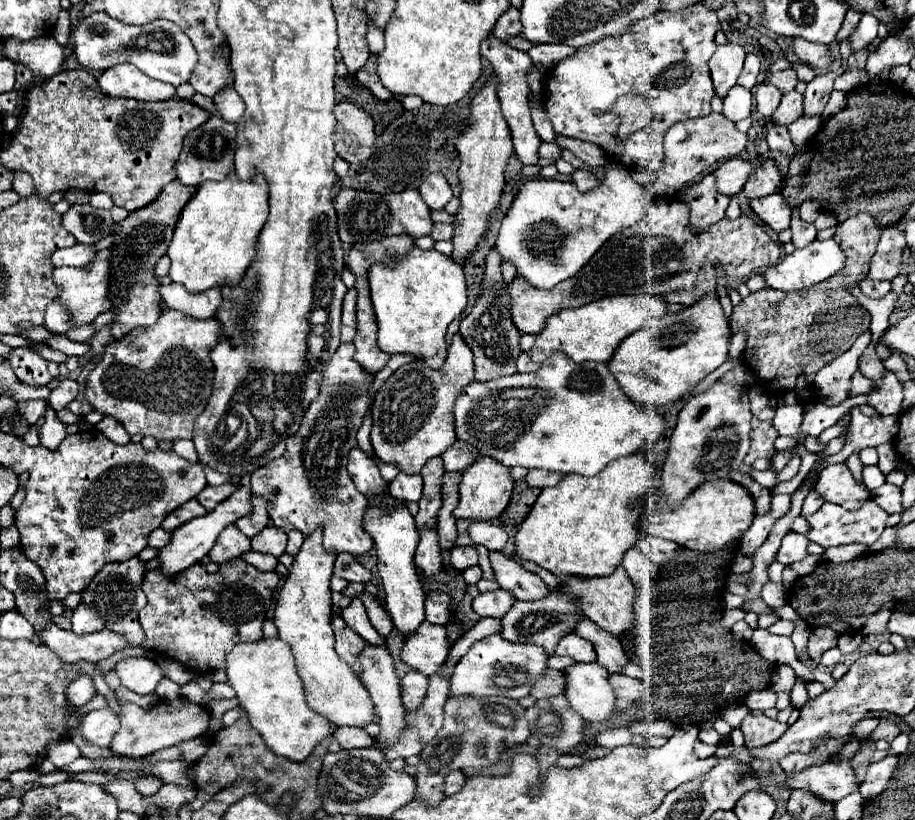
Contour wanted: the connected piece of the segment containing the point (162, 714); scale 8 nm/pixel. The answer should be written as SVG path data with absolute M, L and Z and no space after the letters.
M176 697L172 701L162 701L160 707L152 707L152 711L144 711L136 705L124 705L120 713L122 727L112 739L112 751L128 757L144 757L162 747L172 747L174 743L202 737L210 725L210 713L206 707L190 703L186 697Z

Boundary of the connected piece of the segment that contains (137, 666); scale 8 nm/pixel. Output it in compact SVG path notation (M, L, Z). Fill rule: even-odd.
M138 657L138 659L126 659L120 661L114 669L122 681L124 687L138 695L148 695L154 693L156 685L160 683L162 669L148 657Z

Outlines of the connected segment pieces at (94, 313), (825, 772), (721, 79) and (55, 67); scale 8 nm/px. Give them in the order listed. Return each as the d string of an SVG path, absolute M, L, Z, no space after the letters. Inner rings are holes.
M102 249L98 251L96 259L88 263L86 267L58 267L54 269L54 283L62 289L62 295L56 299L70 307L72 313L72 327L78 325L88 325L92 323L100 313L112 309L110 301L110 255L112 249Z
M850 759L828 761L824 765L812 765L802 773L786 779L790 789L806 789L814 795L820 795L826 801L840 801L846 795L858 791L860 781L854 777Z
M736 43L718 45L714 55L708 61L710 75L714 81L714 91L718 97L726 97L728 91L736 85L736 79L742 71L746 51Z
M36 37L30 41L8 39L2 43L4 57L28 67L36 77L52 77L60 73L64 63L64 47L52 37Z

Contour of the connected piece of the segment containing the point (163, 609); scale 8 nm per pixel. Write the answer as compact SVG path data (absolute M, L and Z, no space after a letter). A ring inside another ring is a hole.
M244 559L220 565L214 575L202 563L172 577L164 577L160 567L156 567L148 571L142 587L148 597L148 605L140 611L140 625L146 633L144 645L180 661L194 673L224 669L226 655L236 643L256 643L262 639L262 623L272 607L278 581L276 571L260 571Z

